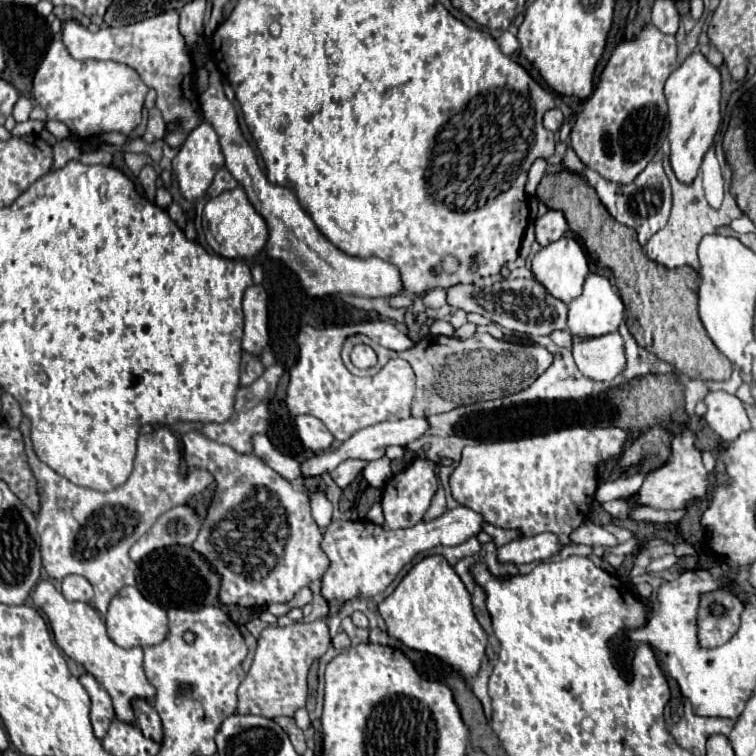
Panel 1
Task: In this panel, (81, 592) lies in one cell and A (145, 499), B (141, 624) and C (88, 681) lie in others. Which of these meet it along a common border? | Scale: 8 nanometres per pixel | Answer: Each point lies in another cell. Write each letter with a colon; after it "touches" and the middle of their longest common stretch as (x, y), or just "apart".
A: touches (83, 578)
B: apart
C: apart

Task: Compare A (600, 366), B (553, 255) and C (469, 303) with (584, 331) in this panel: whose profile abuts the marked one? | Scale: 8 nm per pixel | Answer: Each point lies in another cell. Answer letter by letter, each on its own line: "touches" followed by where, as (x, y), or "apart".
A: touches (594, 337)
B: touches (582, 288)
C: touches (566, 316)

